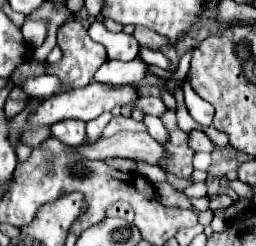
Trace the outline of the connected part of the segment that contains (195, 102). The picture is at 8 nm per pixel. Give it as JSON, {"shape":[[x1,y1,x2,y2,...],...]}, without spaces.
{"shape":[[187,80,183,82,183,92,185,105,187,105,191,117,193,117,201,127,209,127,209,125,213,123,213,107,211,107,207,101,199,99,199,97,193,93,193,89]]}

